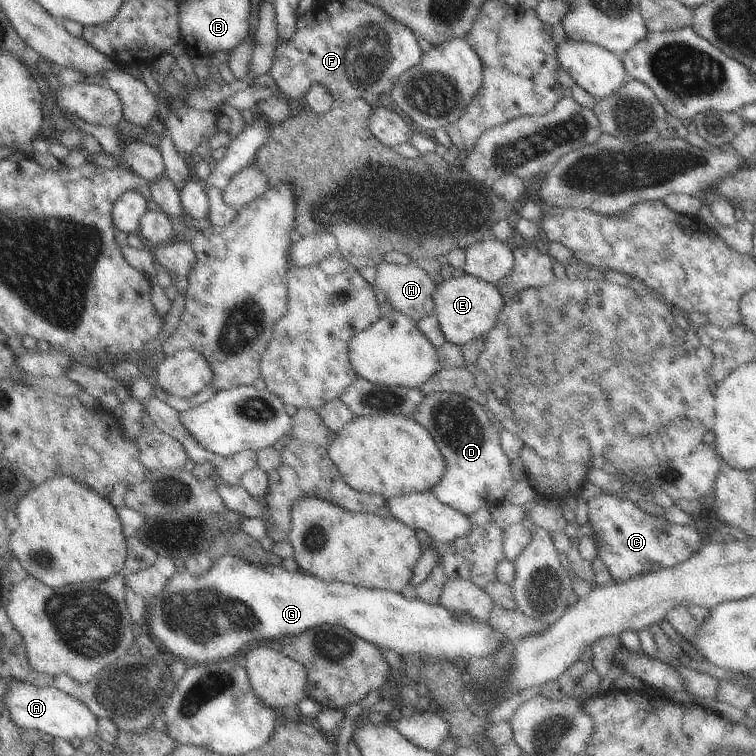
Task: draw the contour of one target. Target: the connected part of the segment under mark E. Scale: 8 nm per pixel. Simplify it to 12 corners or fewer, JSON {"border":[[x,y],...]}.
{"border":[[468,274],[438,285],[446,341],[487,336],[504,307],[496,286]]}

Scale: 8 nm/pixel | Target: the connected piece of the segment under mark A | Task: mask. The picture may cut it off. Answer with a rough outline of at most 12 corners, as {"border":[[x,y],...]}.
{"border":[[12,679],[3,698],[20,729],[84,741],[97,735],[87,705]]}

